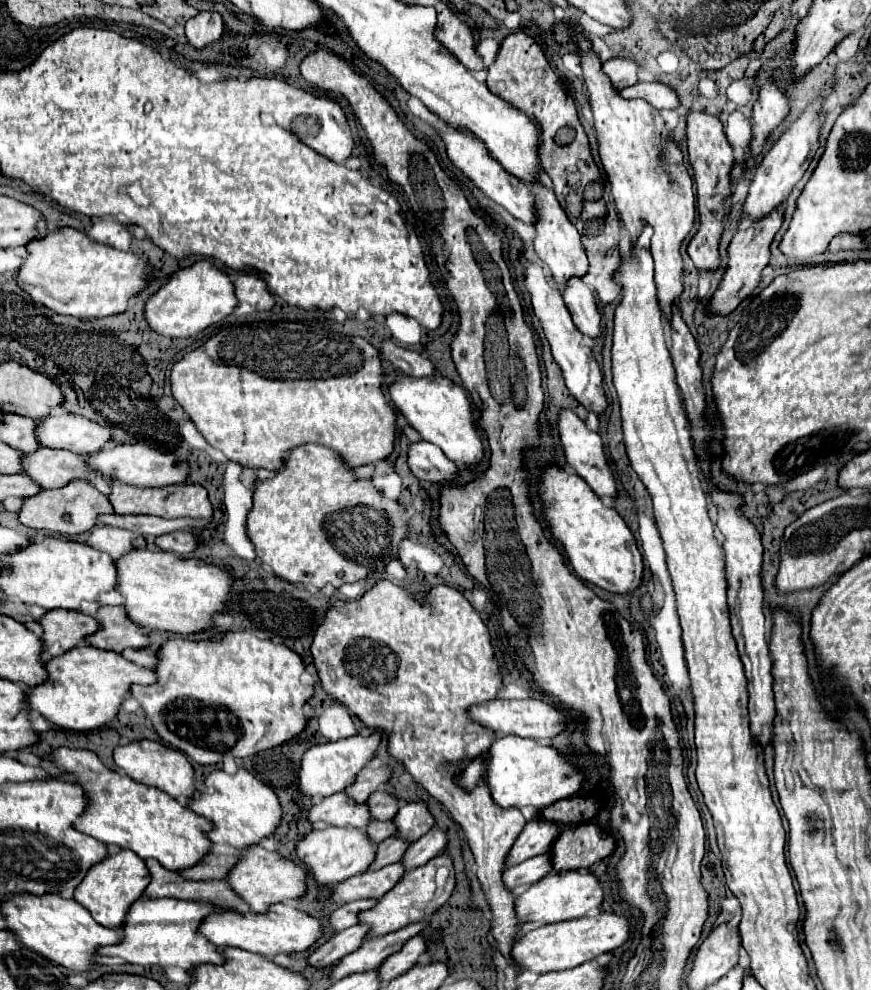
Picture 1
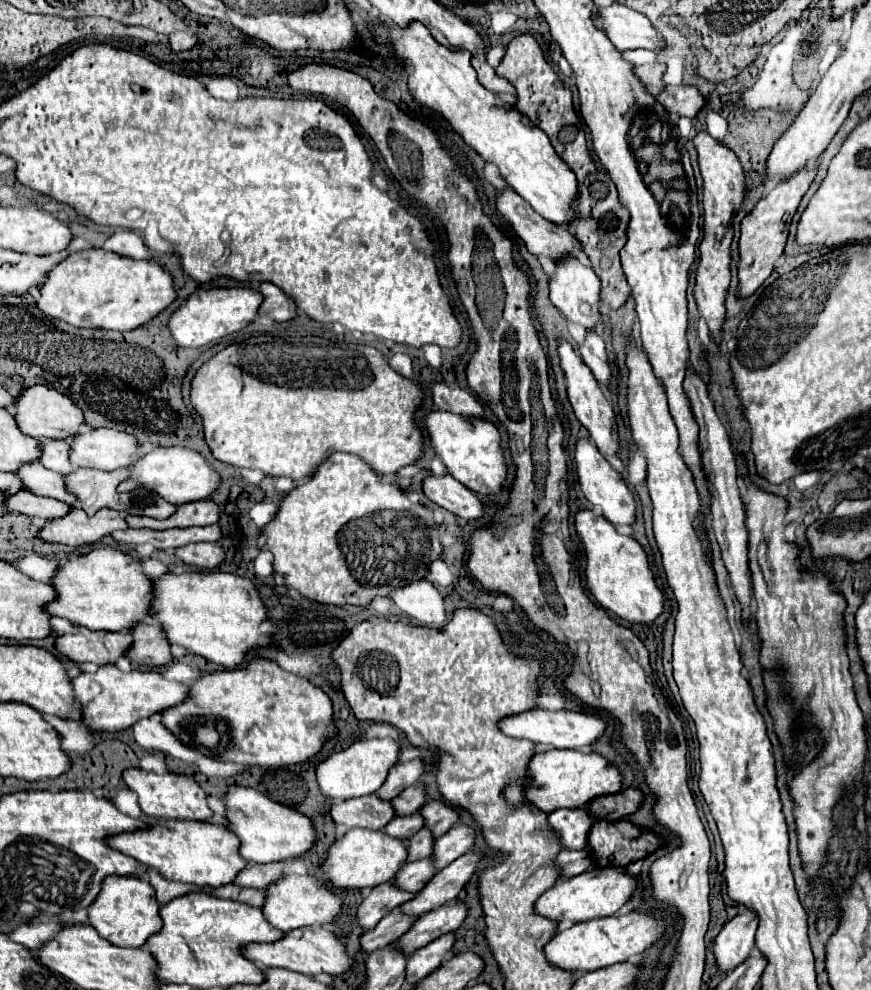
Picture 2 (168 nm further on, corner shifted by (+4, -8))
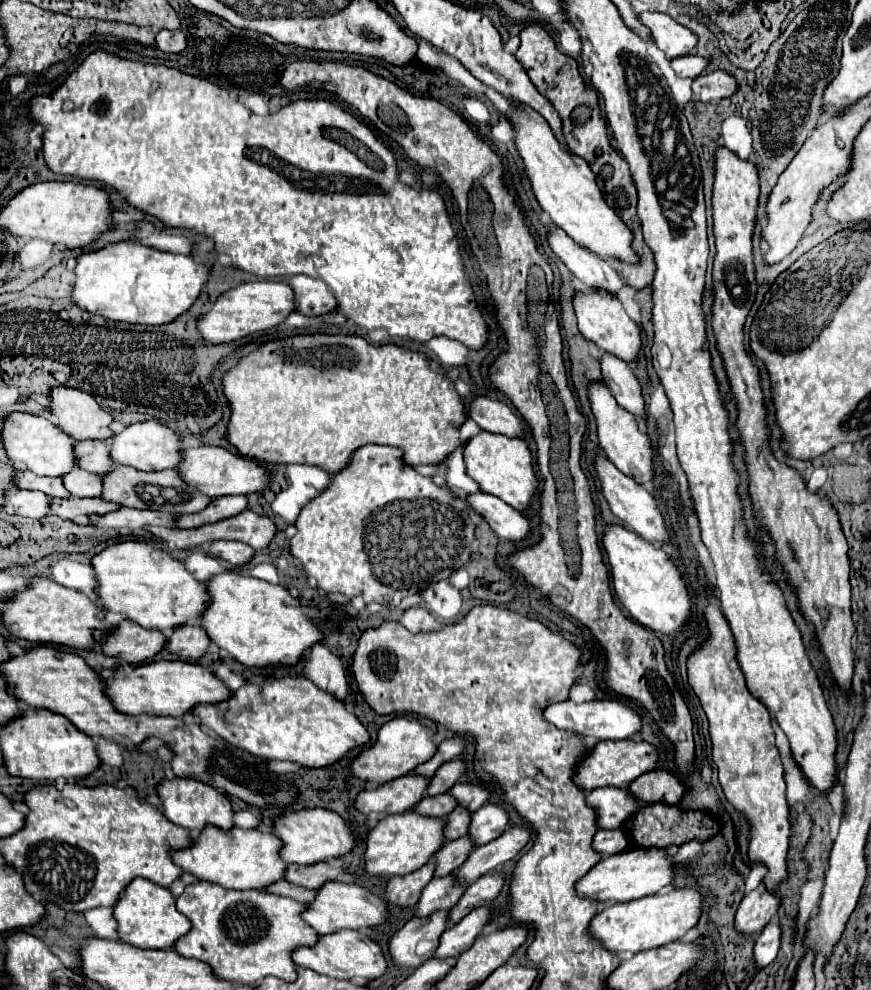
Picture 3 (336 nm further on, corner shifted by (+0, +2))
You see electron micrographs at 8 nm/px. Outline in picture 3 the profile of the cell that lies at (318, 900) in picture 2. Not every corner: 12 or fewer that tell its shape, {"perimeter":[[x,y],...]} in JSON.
{"perimeter":[[352,883],[316,889],[302,919],[318,933],[374,927],[388,911]]}

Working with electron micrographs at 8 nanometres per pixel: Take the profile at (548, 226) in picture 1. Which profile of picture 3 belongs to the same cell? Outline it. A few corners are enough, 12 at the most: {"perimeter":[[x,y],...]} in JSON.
{"perimeter":[[602,289],[576,291],[586,339],[636,361],[640,327]]}

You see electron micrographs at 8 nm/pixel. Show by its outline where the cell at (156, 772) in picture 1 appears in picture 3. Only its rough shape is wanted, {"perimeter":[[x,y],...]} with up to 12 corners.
{"perimeter":[[196,779],[156,785],[162,813],[184,829],[234,827],[224,793]]}

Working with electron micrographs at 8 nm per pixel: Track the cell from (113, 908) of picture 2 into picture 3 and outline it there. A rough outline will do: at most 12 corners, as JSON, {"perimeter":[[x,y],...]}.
{"perimeter":[[134,879],[114,919],[120,941],[170,949],[190,931],[166,887]]}

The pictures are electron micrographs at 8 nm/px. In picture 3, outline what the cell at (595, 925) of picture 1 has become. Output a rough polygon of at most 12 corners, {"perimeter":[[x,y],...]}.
{"perimeter":[[698,891],[616,903],[588,935],[614,957],[680,939],[698,923]]}

